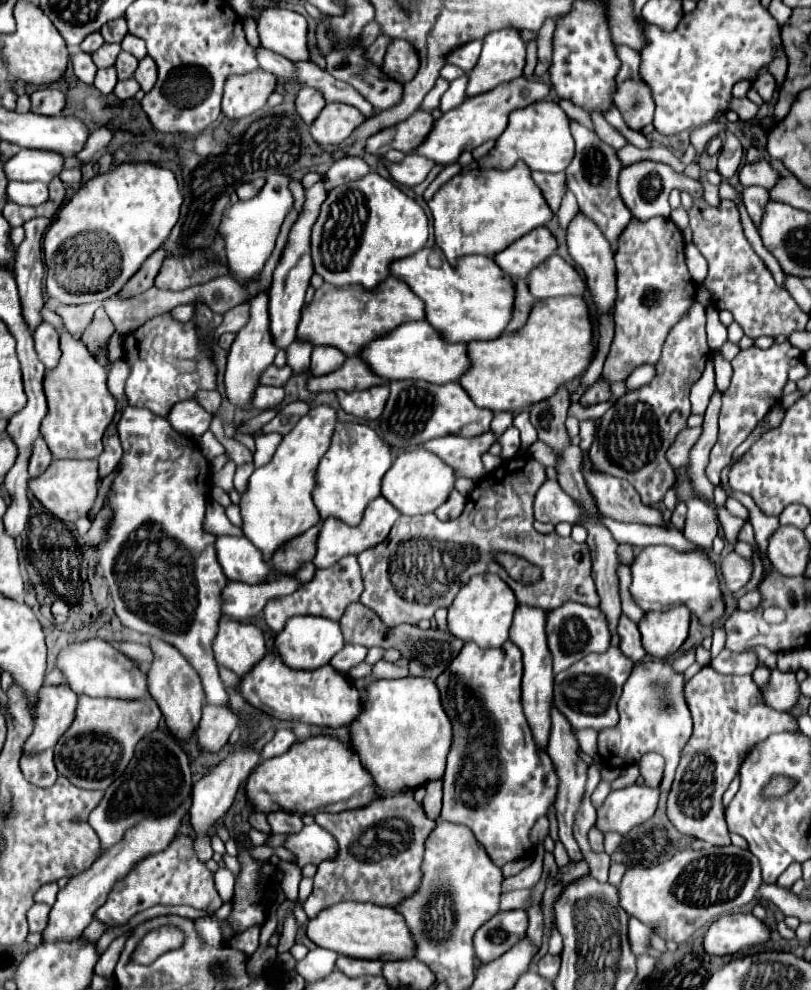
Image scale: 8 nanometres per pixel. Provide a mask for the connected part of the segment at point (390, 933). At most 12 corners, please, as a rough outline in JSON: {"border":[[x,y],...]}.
{"border":[[343,901],[309,919],[307,937],[359,959],[415,955],[403,915]]}

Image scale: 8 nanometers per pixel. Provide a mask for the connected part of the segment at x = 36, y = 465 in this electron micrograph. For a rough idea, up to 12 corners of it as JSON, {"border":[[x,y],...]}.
{"border":[[39,437],[33,445],[29,475],[39,477],[51,463],[51,451]]}

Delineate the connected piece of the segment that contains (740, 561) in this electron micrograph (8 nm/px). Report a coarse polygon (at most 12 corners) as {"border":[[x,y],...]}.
{"border":[[711,549],[731,591],[739,591],[753,577],[753,561],[731,551],[723,561]]}

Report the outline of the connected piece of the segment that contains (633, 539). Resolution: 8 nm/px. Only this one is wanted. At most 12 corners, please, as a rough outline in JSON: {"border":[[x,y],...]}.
{"border":[[603,519],[619,543],[693,549],[679,529]]}

